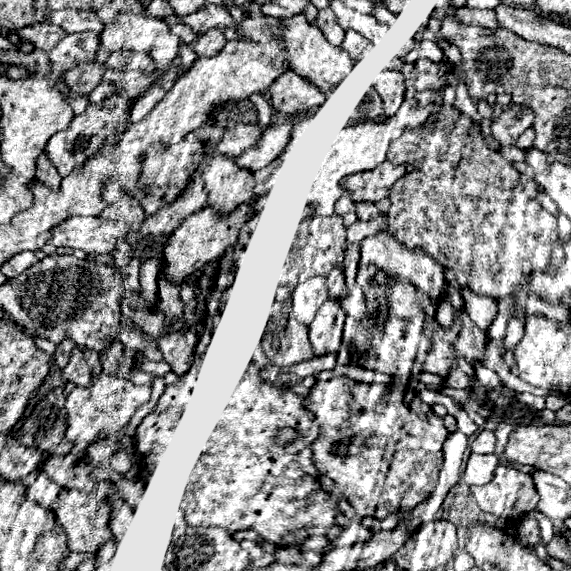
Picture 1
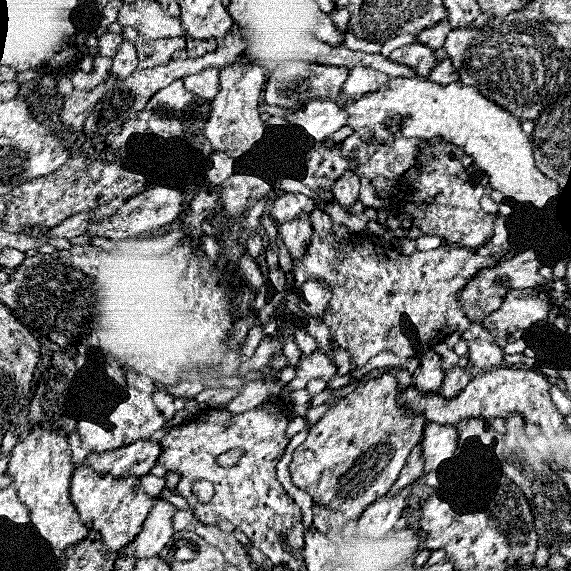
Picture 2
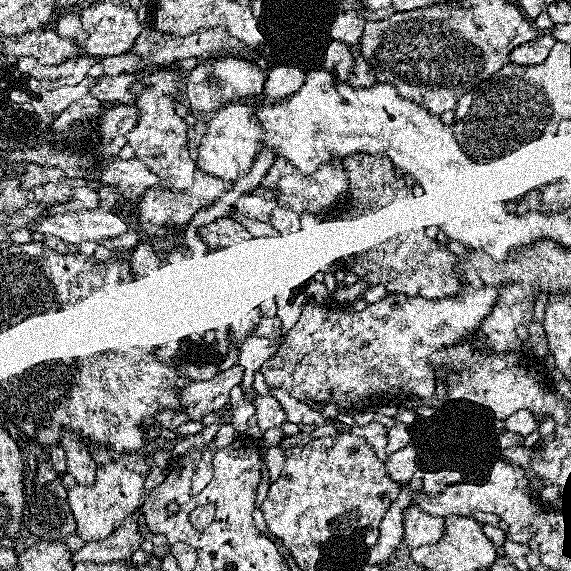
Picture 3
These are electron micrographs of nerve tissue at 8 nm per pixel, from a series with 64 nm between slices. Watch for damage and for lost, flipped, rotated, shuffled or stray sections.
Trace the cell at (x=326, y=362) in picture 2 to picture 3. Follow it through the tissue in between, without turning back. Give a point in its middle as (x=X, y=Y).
(x=268, y=410)

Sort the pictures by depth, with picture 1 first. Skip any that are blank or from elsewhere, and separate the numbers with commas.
1, 3, 2

